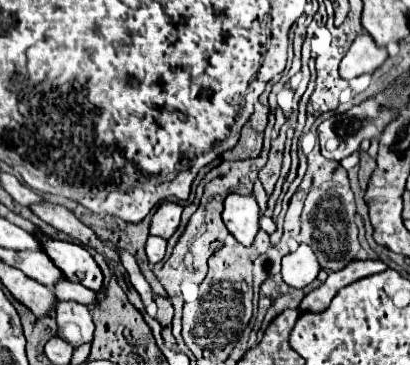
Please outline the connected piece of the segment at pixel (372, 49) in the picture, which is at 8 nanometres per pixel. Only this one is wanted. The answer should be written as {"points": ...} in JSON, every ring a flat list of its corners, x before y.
{"points":[[360,33,340,63,340,77,354,79,364,73,374,73,386,57,388,53,384,47,378,47,368,33]]}

